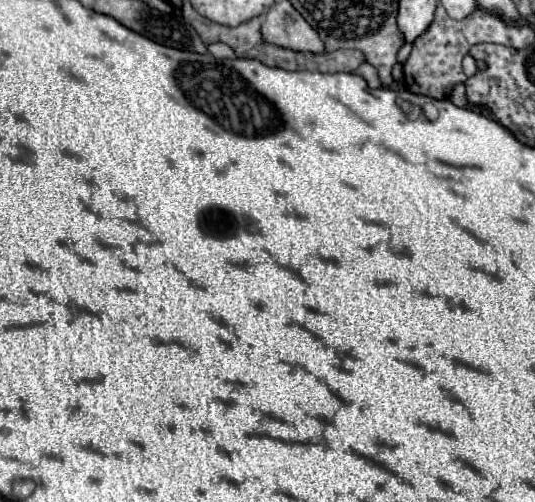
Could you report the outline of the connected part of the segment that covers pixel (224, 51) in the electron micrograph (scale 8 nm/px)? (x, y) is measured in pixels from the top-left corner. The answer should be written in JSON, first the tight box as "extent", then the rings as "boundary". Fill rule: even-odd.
{"extent":[207,44,235,58],"boundary":[[[209,44],[207,50],[209,50],[215,58],[235,58],[235,52],[233,52],[227,44]]]}

